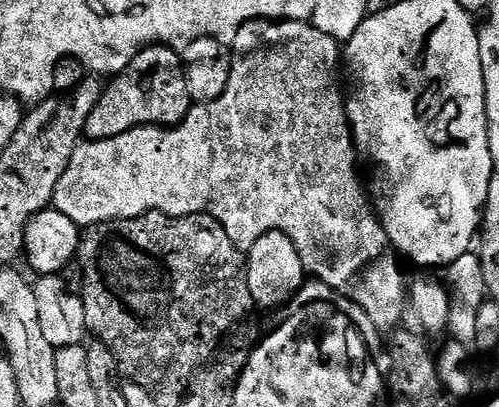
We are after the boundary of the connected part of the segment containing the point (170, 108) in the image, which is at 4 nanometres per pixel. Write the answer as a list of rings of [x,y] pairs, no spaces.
[[[148,45],[122,73],[112,78],[110,85],[106,84],[101,90],[99,103],[95,103],[95,111],[87,115],[84,136],[90,141],[102,141],[111,139],[115,135],[123,135],[132,129],[141,129],[145,125],[158,127],[172,127],[181,122],[189,114],[191,102],[187,91],[187,79],[185,78],[185,62],[182,54],[176,48],[168,45]]]

